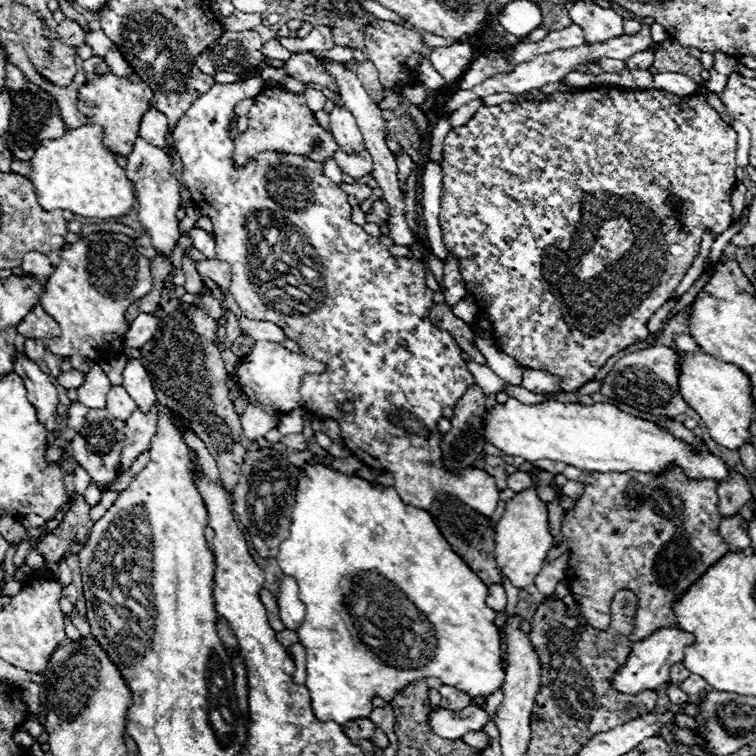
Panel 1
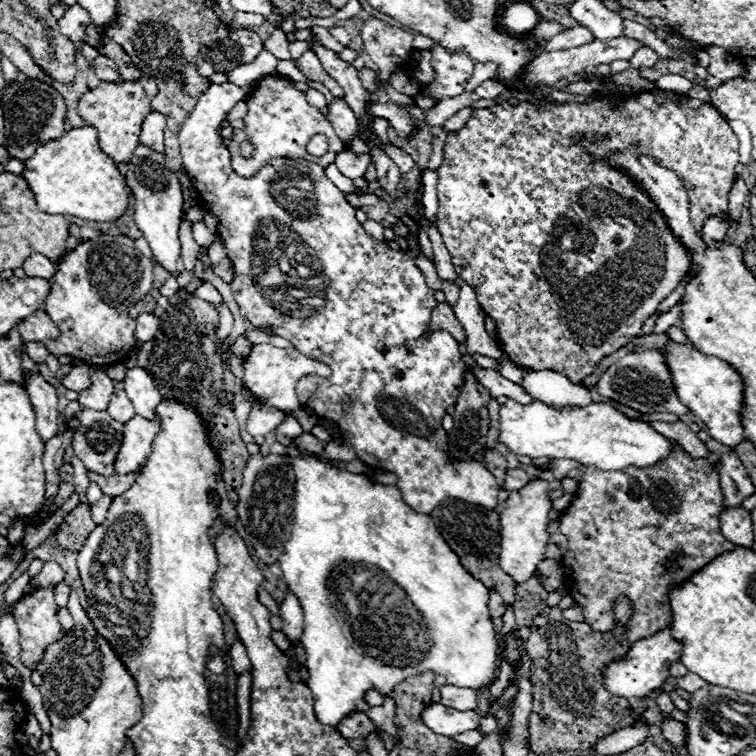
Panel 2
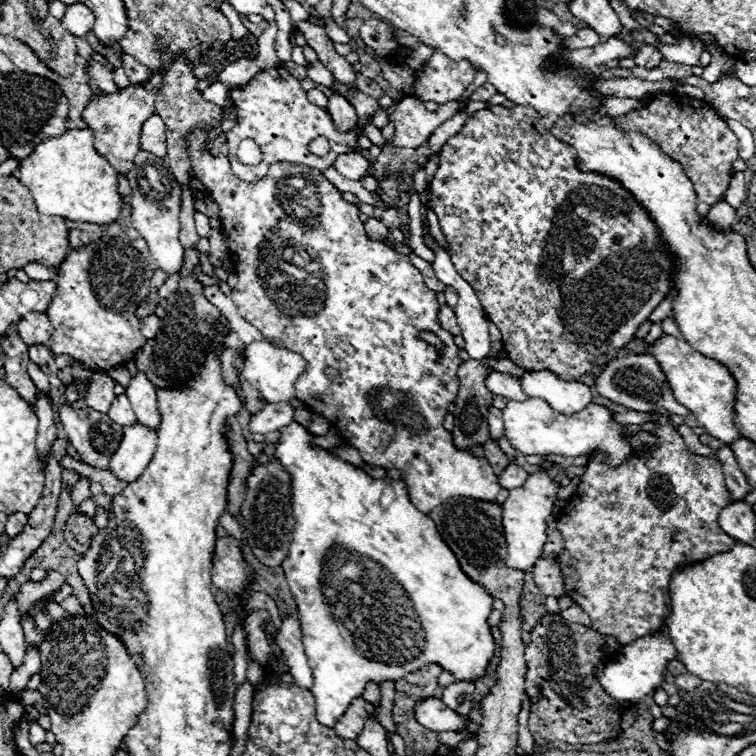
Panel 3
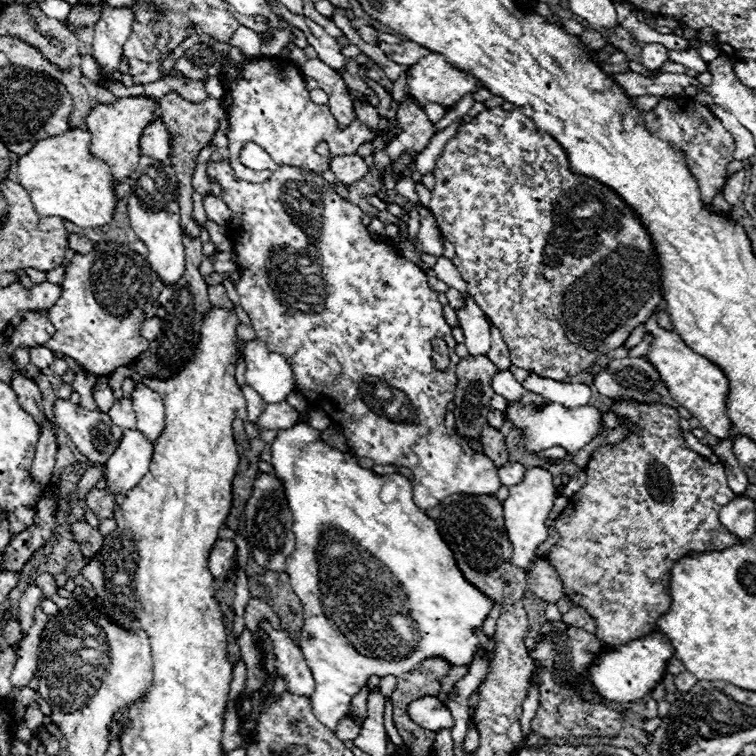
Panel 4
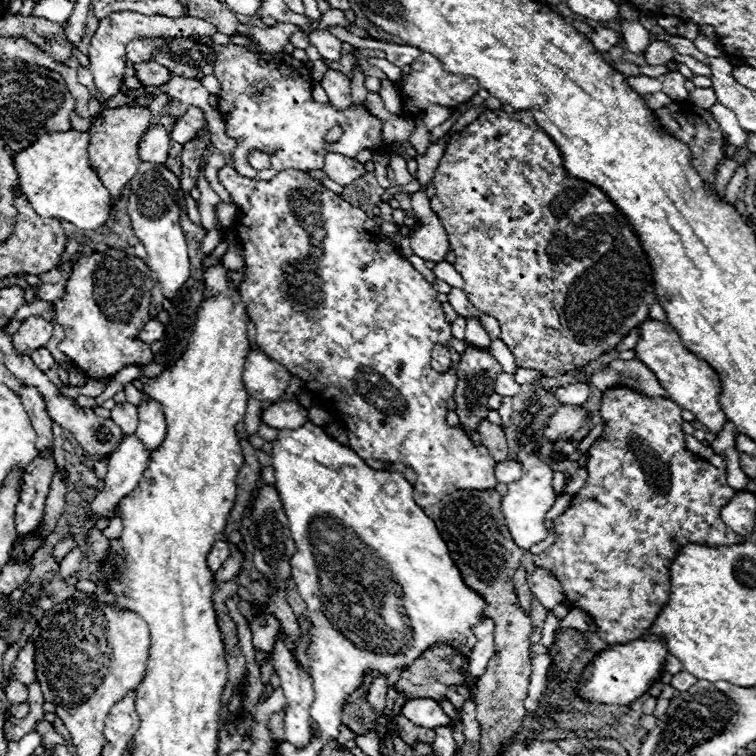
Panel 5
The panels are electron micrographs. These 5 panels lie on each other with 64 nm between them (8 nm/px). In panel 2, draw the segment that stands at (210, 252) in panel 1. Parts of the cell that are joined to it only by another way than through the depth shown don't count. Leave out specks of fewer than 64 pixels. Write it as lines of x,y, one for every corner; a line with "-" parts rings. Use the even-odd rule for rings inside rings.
196,222
196,224
192,226
192,234
194,234
194,238
196,238
196,242
198,242
200,248
210,250
212,240
214,240
214,234
212,234
208,228
204,228
204,222

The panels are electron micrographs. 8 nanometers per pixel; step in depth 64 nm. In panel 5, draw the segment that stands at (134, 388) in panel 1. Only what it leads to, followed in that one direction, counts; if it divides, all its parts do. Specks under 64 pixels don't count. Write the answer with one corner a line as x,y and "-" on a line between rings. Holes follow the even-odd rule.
150,398
144,404
138,406
138,430
136,436
146,444
146,448
150,452
154,452
164,436
166,436
166,422
164,422
164,412
160,408
160,404

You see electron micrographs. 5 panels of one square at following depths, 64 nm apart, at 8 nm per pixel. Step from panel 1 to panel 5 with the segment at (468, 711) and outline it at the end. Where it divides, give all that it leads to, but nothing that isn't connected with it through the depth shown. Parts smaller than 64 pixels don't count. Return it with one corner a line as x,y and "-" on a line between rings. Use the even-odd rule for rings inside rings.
418,698
418,700
408,700
402,706
402,714
412,720
416,726
422,728
438,728
438,726
452,726
452,718
440,708
440,702
430,700
430,698

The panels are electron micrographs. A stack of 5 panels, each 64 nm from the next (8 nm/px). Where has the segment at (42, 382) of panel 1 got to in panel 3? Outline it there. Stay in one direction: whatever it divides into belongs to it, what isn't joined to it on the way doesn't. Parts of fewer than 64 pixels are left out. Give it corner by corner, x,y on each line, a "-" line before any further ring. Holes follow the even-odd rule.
36,390
36,404
34,404
34,412
38,416
38,438
36,438
36,446
38,446
38,454
42,464
46,464
46,454
52,446
52,442
56,440
56,408
50,396
42,394
40,390

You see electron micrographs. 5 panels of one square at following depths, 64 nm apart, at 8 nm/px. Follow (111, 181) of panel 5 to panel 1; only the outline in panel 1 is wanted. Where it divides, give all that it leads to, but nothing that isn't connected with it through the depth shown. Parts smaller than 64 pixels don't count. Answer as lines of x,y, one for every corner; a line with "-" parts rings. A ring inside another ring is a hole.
96,74
92,80
88,80
80,92
78,92
78,110
92,122
100,124
104,128
104,144
114,152
128,156
132,152
132,144
140,130
140,118
150,108
152,90
142,82
136,74
130,74
126,78
116,74

